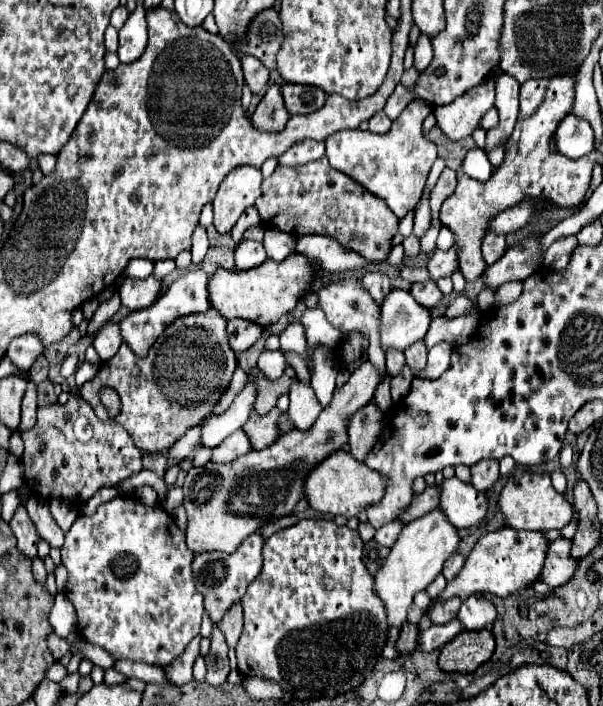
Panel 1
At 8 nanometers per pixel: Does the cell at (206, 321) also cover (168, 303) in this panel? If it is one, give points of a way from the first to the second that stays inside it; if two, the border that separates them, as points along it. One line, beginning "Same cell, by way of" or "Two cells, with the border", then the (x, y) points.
Two cells, with the border (122, 343), (127, 344), (135, 356), (147, 357), (151, 346), (159, 339), (165, 328), (170, 326), (177, 318), (206, 312), (211, 309)

